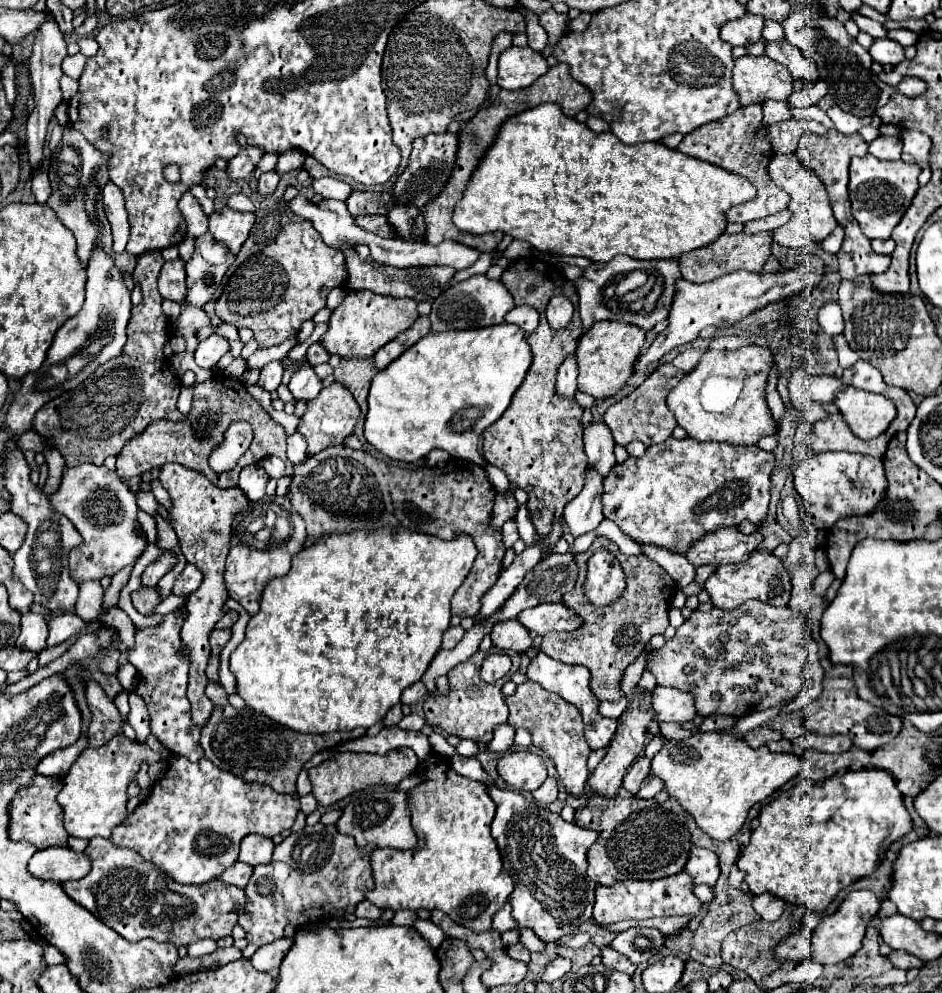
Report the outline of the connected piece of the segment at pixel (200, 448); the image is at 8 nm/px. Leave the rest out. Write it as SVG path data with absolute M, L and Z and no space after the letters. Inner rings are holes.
M218 374L213 375L213 377L202 383L197 383L193 387L192 407L189 415L185 417L185 421L177 421L177 423L173 423L173 421L157 421L155 425L147 427L141 435L133 437L123 447L123 451L117 455L117 475L121 479L139 477L141 473L151 471L153 467L163 467L165 463L173 461L173 463L181 463L183 467L189 467L189 469L195 469L195 471L203 473L217 487L227 489L227 487L237 485L237 479L239 479L239 473L241 473L243 467L259 463L265 455L281 457L287 463L289 471L291 471L293 465L291 465L291 461L287 461L285 449L287 449L287 443L285 443L283 427L277 421L273 421L271 415L247 393L245 385L239 379L229 379L225 375L221 379L220 374ZM235 421L247 421L247 423L253 425L253 433L255 433L253 445L249 447L247 455L243 455L239 459L235 469L225 471L225 473L215 473L207 465L209 453L213 451L213 447L223 441L227 427L231 423L235 423Z

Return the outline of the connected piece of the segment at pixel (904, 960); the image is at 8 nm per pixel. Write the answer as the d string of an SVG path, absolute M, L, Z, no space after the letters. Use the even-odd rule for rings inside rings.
M893 951L893 953L889 955L889 959L891 959L891 963L893 963L897 969L903 969L903 971L909 971L909 969L913 969L913 967L921 969L921 967L925 965L919 957L915 957L915 955L911 955L911 953L905 953L905 951Z

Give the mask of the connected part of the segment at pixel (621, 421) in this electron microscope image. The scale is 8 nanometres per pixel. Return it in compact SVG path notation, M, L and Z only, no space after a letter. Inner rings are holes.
M671 363L659 365L631 395L627 395L625 399L621 399L613 407L609 407L607 413L603 415L603 421L613 431L613 439L619 445L627 445L633 439L639 439L645 443L645 447L665 441L677 427L677 421L675 421L673 413L667 409L665 399L667 399L669 391L683 379L683 375L685 373L679 371L677 367L673 367Z

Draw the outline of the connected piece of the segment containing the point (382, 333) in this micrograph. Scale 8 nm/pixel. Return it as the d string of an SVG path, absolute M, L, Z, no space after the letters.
M349 291L343 299L343 303L331 313L329 319L329 329L327 333L321 337L321 345L333 355L337 353L339 357L351 359L351 357L373 357L377 353L377 349L381 349L385 343L389 343L391 339L395 339L399 333L407 331L415 319L419 317L417 313L417 301L413 299L395 299L395 297L387 297L387 295L377 295L371 291Z

